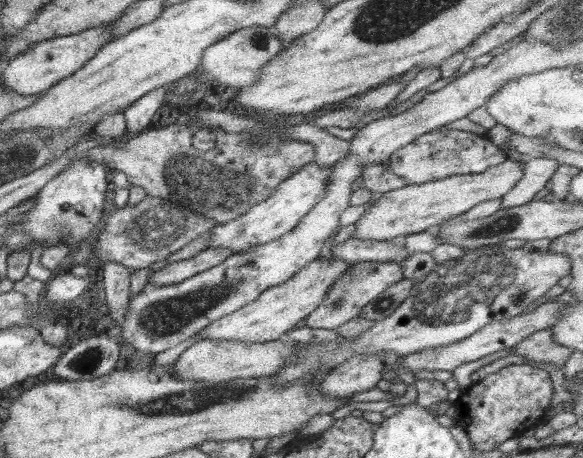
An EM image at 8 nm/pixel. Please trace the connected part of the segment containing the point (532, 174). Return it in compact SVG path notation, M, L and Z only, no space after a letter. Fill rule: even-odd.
M527 158L524 162L523 176L502 196L502 208L521 206L531 202L535 194L545 188L558 166L552 158Z

